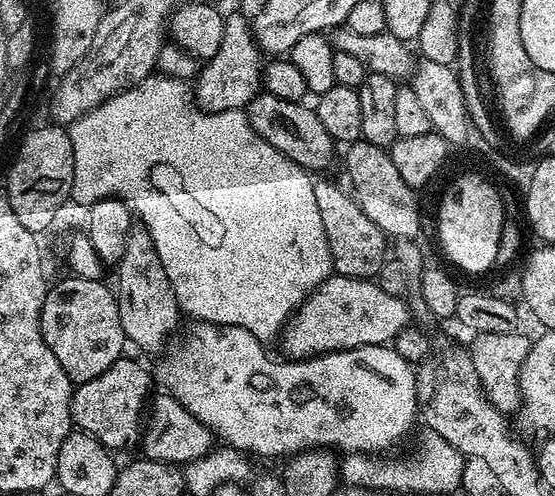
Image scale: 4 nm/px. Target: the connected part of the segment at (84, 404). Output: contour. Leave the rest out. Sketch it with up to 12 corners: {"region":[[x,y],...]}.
{"region":[[122,356],[73,391],[73,425],[110,452],[143,426],[149,374]]}

